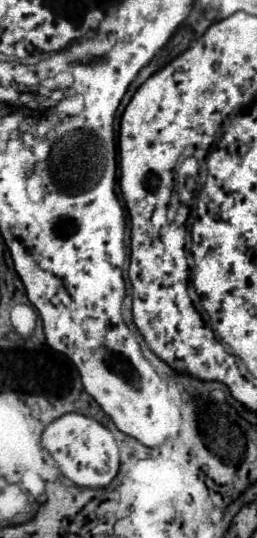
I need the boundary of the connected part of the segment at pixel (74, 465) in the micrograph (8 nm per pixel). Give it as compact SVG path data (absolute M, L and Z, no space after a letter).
M68 413L52 421L44 429L42 445L54 457L60 471L80 487L90 487L90 489L108 487L120 467L118 443L114 435L106 427L102 427L96 419L80 415L80 413Z

